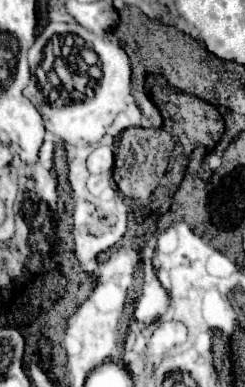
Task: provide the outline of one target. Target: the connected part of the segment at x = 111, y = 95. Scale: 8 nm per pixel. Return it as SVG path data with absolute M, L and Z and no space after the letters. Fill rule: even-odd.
M52 24L46 26L42 34L36 36L36 42L34 42L34 46L28 52L29 68L32 70L32 82L24 90L24 96L28 100L32 100L32 104L40 110L40 116L44 120L44 128L48 132L52 132L56 138L60 138L62 142L78 144L82 140L86 144L96 144L106 134L106 130L114 122L116 114L122 112L126 108L126 104L128 104L128 98L130 98L130 60L128 60L126 52L120 46L112 44L110 40L98 38L98 36L94 36L92 32L88 32L88 30L80 28L80 26L74 28L74 30L92 46L92 50L98 54L98 58L102 62L102 80L100 80L98 88L94 90L94 96L88 98L86 102L76 102L76 104L68 104L68 106L60 106L60 108L54 108L52 103L40 96L35 70L40 64L40 60L42 60L42 48L46 46L46 42L52 36ZM108 56L112 56L112 58L108 58ZM116 56L122 56L122 58L116 58Z

